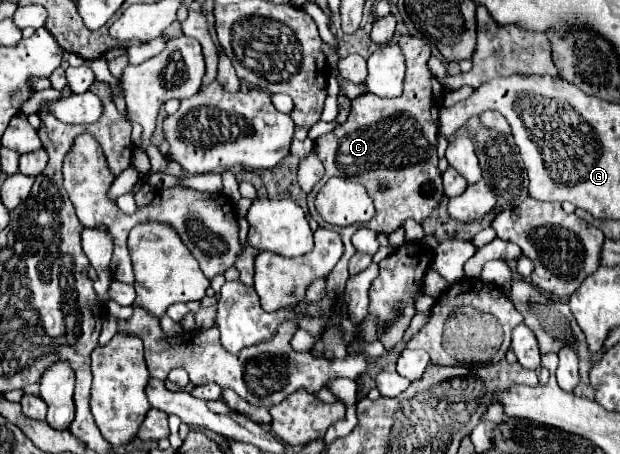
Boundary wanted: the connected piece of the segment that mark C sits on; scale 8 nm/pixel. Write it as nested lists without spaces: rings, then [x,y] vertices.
[[[404,34],[400,38],[402,46],[406,46],[406,78],[404,78],[404,92],[398,98],[380,98],[372,92],[366,92],[354,100],[350,106],[348,120],[338,124],[330,134],[316,138],[316,152],[326,168],[324,178],[318,182],[308,194],[308,210],[310,216],[318,222],[320,227],[332,228],[340,232],[344,240],[344,252],[336,268],[326,277],[326,293],[335,298],[343,294],[346,282],[350,277],[348,263],[356,253],[352,245],[352,232],[358,230],[362,224],[338,227],[325,222],[315,207],[315,198],[320,188],[328,178],[340,176],[354,182],[360,182],[368,196],[374,202],[376,214],[364,226],[372,228],[374,232],[396,232],[408,218],[414,218],[422,224],[432,210],[442,202],[442,178],[438,170],[438,96],[434,96],[434,76],[428,70],[430,60],[430,45],[416,36]]]

